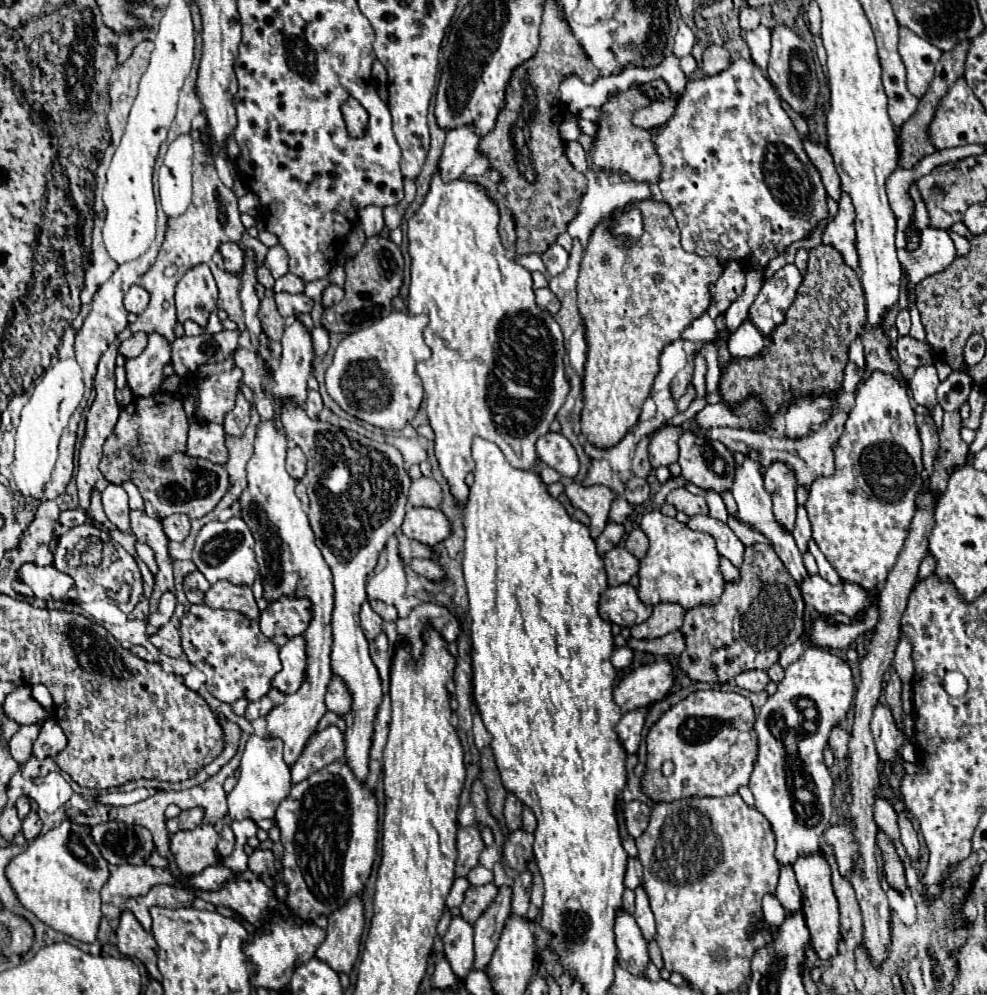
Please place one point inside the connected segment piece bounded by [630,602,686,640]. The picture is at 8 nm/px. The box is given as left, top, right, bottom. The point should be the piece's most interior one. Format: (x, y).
(666, 618)

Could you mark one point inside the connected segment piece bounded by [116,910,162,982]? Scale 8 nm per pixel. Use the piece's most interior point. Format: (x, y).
(134, 941)

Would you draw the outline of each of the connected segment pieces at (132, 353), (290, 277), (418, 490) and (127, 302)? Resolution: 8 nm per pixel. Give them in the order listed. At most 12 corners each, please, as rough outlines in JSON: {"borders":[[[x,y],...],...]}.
{"borders":[[[142,332],[122,342],[120,352],[136,358],[146,348],[148,336]],[[286,274],[276,280],[274,292],[300,294],[304,282]],[[434,478],[410,486],[410,506],[440,508],[442,488]],[[132,286],[124,298],[128,312],[146,310],[148,292],[142,286]]]}

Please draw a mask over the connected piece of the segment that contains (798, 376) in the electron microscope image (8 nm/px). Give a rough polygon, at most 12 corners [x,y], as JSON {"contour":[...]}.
{"contour":[[808,250],[806,276],[760,360],[736,360],[720,394],[836,392],[866,300],[842,254]]}

